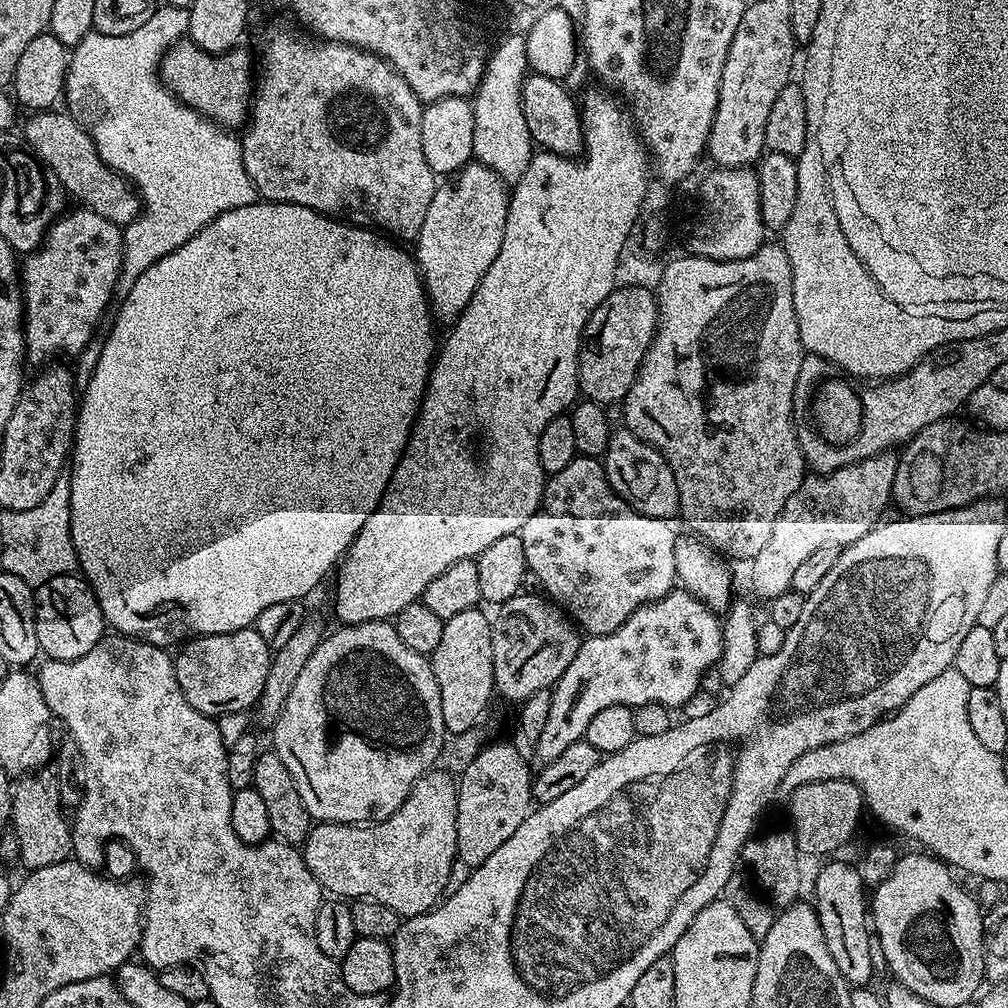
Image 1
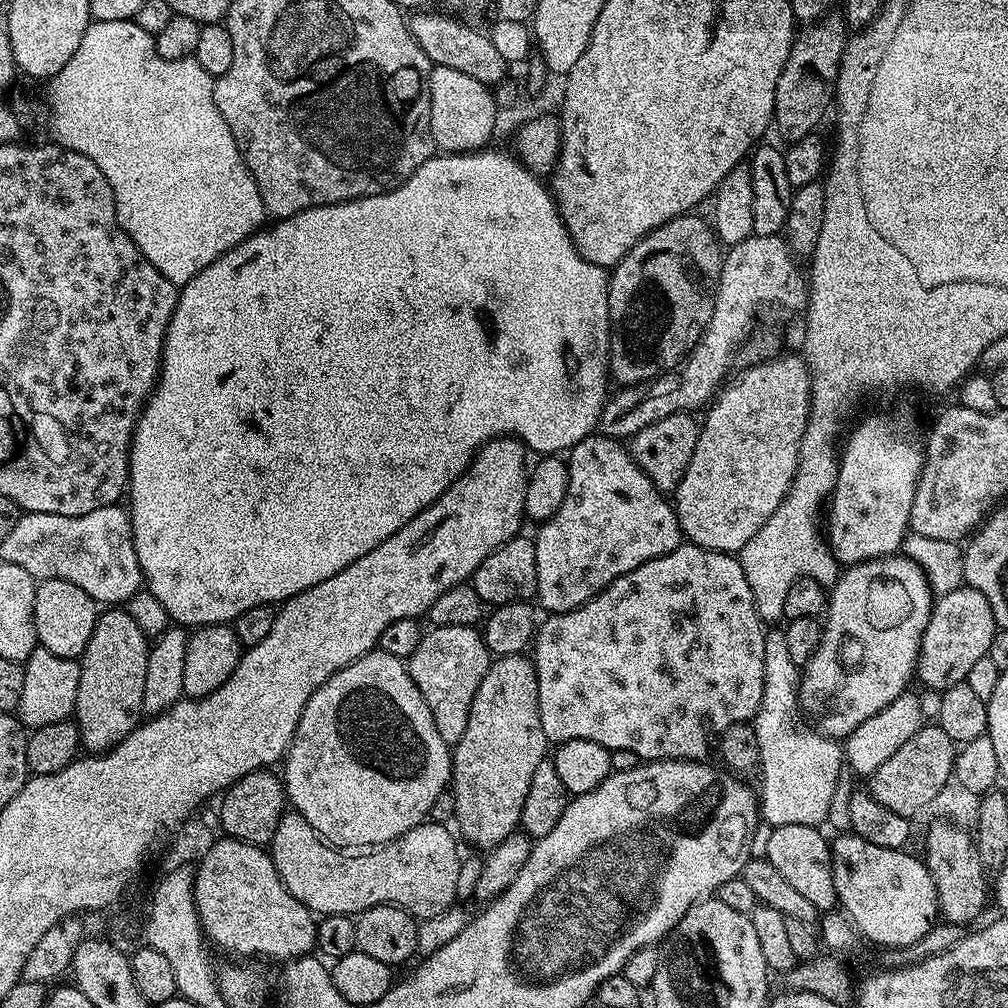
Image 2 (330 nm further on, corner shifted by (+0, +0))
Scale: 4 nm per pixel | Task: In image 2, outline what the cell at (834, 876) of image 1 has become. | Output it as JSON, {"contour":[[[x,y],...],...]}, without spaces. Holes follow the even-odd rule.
{"contour":[[[787,824],[772,828],[770,834],[770,843],[766,845],[766,857],[770,865],[774,866],[782,877],[794,886],[795,890],[803,895],[816,907],[820,914],[827,914],[837,907],[836,886],[834,874],[832,873],[832,849],[830,847],[829,837],[824,837],[820,833],[821,829],[816,826],[798,826],[797,824]]]}

